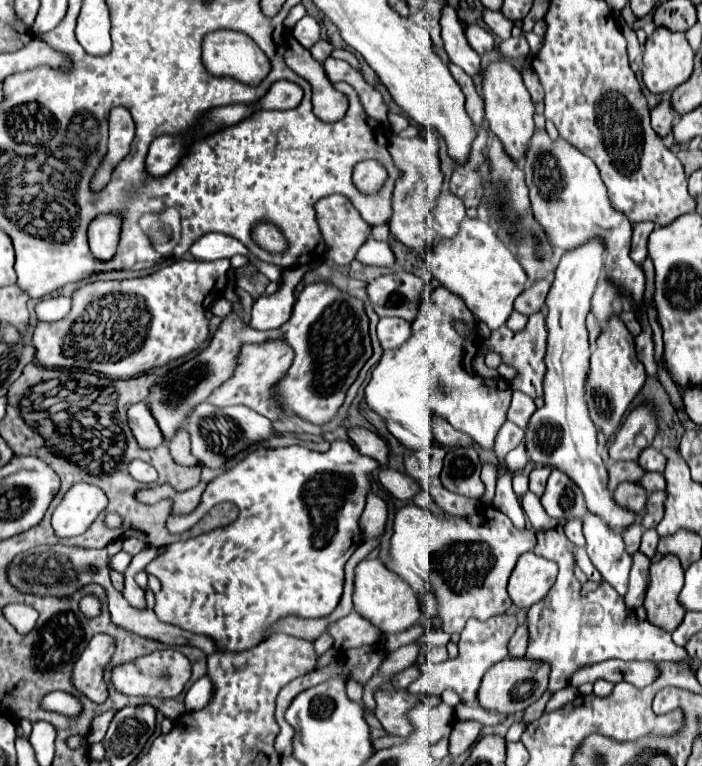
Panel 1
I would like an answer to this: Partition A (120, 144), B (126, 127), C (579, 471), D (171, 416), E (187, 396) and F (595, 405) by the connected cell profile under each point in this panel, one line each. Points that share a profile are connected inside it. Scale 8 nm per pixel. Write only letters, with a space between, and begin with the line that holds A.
A B
C
D E
F

